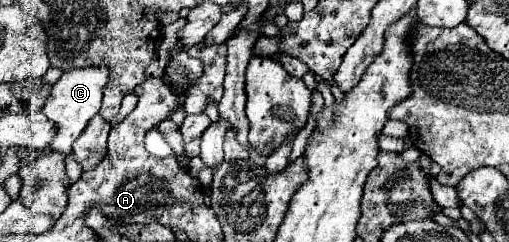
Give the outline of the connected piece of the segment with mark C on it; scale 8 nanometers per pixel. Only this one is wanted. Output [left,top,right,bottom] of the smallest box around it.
[43,65,109,155]

